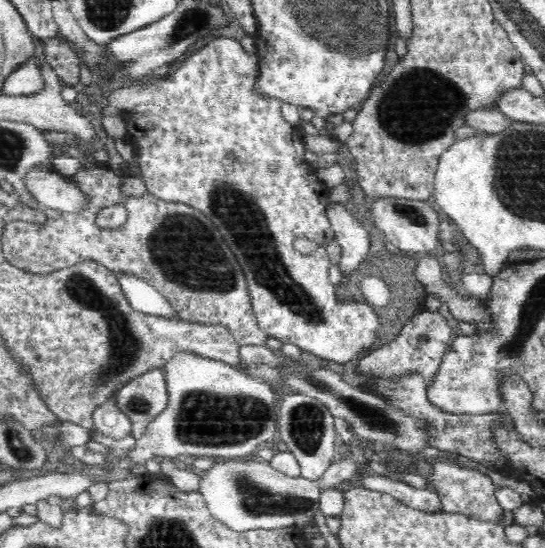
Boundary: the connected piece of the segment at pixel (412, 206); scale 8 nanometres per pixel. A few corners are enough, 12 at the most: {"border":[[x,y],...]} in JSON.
{"border":[[382,197],[370,215],[391,250],[437,254],[431,201]]}

